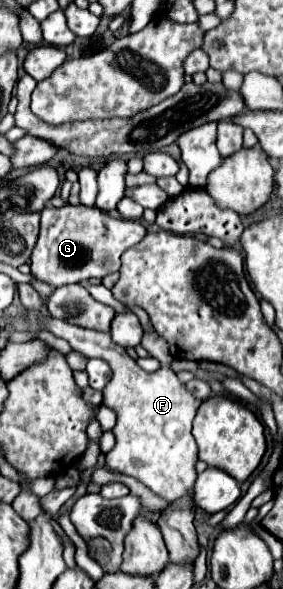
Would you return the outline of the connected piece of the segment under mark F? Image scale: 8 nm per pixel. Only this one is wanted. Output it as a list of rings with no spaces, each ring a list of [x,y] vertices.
[[[51,315],[41,319],[41,329],[65,339],[85,357],[99,357],[111,365],[113,377],[103,389],[103,405],[117,413],[117,425],[113,427],[117,443],[105,455],[107,467],[115,473],[135,477],[169,503],[191,493],[197,479],[197,443],[191,435],[191,421],[201,401],[191,397],[173,373],[171,365],[161,365],[159,371],[145,373],[123,347],[111,343],[109,333],[77,327]]]

